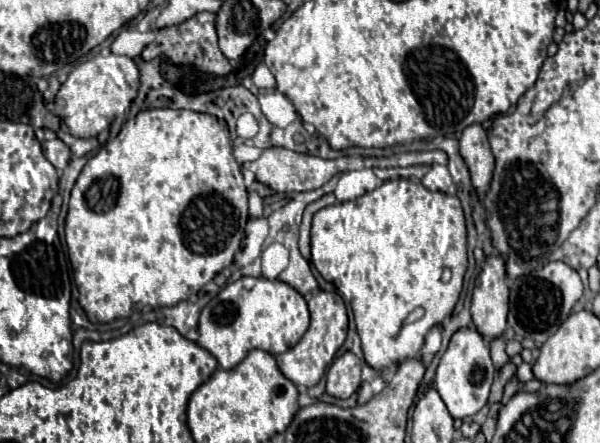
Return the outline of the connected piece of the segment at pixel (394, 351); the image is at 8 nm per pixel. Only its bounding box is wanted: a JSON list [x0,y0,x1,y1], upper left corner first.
[311,178,467,372]

